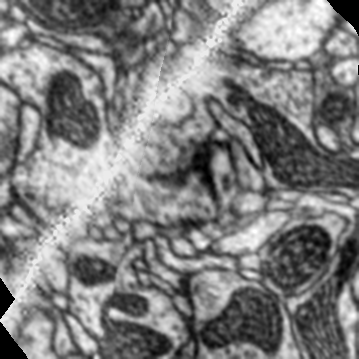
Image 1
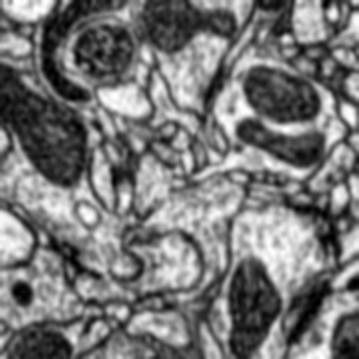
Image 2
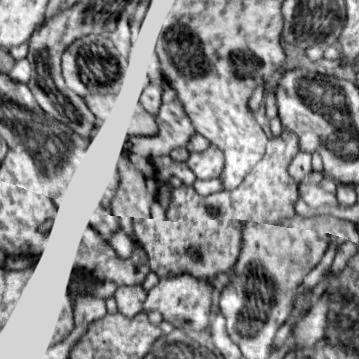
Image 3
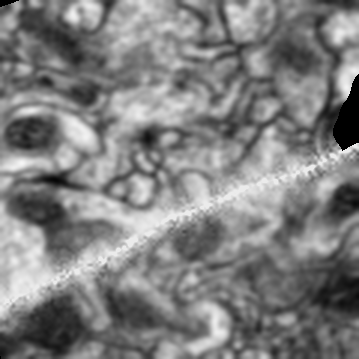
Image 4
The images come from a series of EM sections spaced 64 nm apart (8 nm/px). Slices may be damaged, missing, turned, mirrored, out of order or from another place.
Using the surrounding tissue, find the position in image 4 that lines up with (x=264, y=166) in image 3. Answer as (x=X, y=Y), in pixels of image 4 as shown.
(x=183, y=234)

